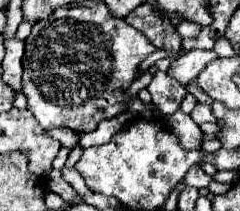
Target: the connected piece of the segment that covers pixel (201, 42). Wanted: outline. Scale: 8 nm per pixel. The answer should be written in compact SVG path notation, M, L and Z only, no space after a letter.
M212 26L208 28L202 28L202 32L198 34L198 38L192 38L192 40L182 40L182 50L192 50L192 48L202 48L202 50L210 50L214 48L214 42L216 38L212 36Z

